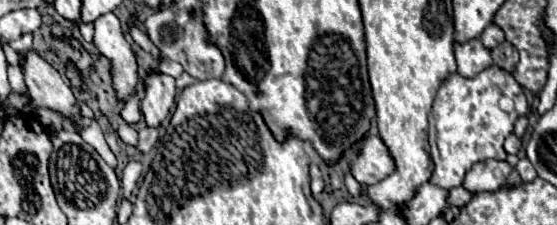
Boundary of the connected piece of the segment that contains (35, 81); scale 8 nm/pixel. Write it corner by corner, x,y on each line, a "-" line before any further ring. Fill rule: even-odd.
29,48
25,54
19,54
19,66
23,68
23,78
31,96
31,104
25,108
25,112
51,108
71,120
79,114
71,86
65,84
61,74
33,48

